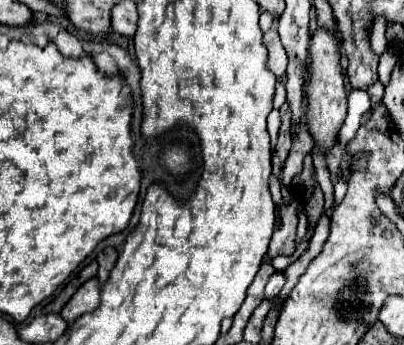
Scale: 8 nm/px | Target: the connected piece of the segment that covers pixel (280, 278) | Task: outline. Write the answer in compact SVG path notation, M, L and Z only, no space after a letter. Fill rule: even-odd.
M276 272L270 282L266 284L266 298L274 298L286 284L286 274L284 272Z

